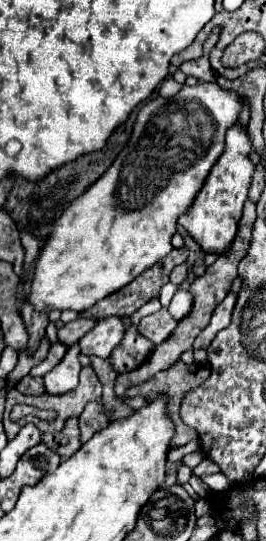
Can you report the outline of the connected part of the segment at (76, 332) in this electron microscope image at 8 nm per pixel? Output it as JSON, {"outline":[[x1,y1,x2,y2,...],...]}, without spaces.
{"outline":[[83,316,77,318,77,320,73,320,73,322,69,322,69,324,65,324,65,326,59,330,59,340,61,340,61,344,65,344,65,346,75,344,81,336,85,336,89,330,93,330,95,324,97,324,95,318,83,318]]}

